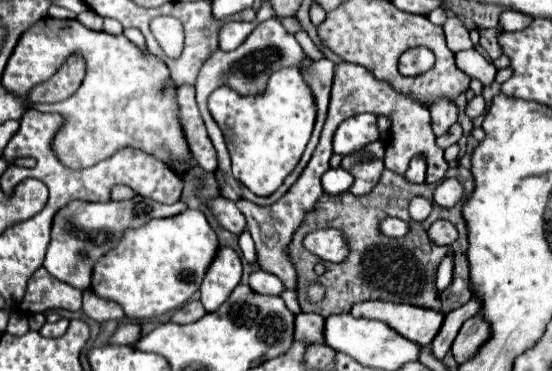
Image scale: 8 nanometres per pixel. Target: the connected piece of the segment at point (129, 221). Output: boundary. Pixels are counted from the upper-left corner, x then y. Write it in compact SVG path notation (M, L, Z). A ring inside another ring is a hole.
M131 198L125 202L107 202L107 204L93 204L93 202L69 202L61 208L53 220L51 230L51 244L47 248L47 256L43 268L55 276L57 280L75 286L87 288L91 282L93 264L113 246L117 246L125 228L139 228L153 218L169 218L181 214L185 210L183 202L175 204L159 204L151 198Z

